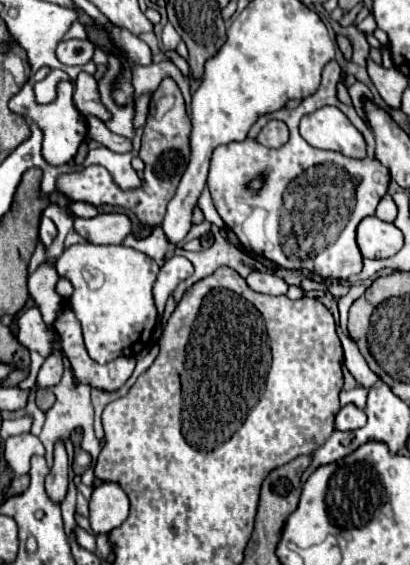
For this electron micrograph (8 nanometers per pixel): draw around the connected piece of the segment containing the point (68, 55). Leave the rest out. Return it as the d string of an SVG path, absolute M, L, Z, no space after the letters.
M68 39L58 45L56 53L64 65L84 65L92 59L94 45L88 39Z

